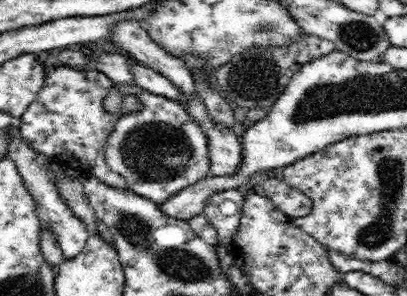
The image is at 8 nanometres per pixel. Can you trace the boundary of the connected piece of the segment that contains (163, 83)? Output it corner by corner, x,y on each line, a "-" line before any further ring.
133,61
131,70
133,70
134,83
139,84
143,89
149,90
155,95
162,95
176,100
181,104
189,101
189,96
183,94
171,80
167,79
167,76
161,75
158,71
137,61

